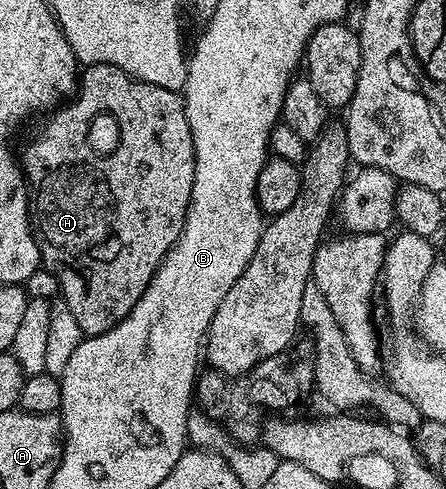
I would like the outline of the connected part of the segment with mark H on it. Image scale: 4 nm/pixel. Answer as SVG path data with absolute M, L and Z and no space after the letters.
M107 63L89 64L81 72L80 86L76 94L65 105L59 106L50 117L51 119L43 125L38 140L28 144L26 152L23 155L21 152L20 155L20 166L30 193L30 225L34 228L34 236L42 254L41 266L54 275L58 282L60 298L66 302L68 309L72 309L76 317L76 325L80 325L83 336L103 335L133 309L134 302L144 293L150 278L154 276L154 270L161 265L162 258L169 253L174 242L180 237L194 184L192 133L188 129L188 121L182 108L182 96L179 92L169 91L151 83L139 83L138 80L130 78L120 69Z

